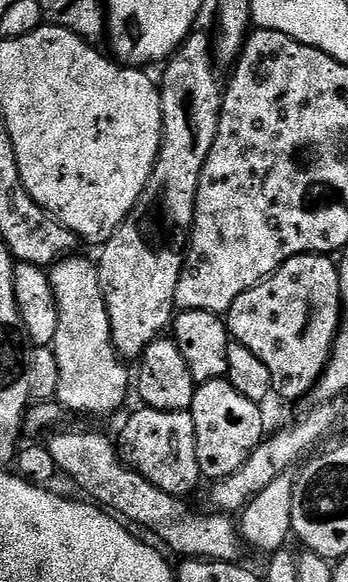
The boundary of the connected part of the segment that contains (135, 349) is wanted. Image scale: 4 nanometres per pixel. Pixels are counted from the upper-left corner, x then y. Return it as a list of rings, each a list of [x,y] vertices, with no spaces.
[[[200,31],[187,36],[166,64],[160,88],[164,137],[150,182],[122,226],[99,249],[100,288],[110,314],[112,341],[128,362],[139,361],[150,342],[161,339],[174,319],[176,287],[196,213],[198,178],[220,121],[222,80],[220,84],[216,77],[213,41],[209,33]]]

